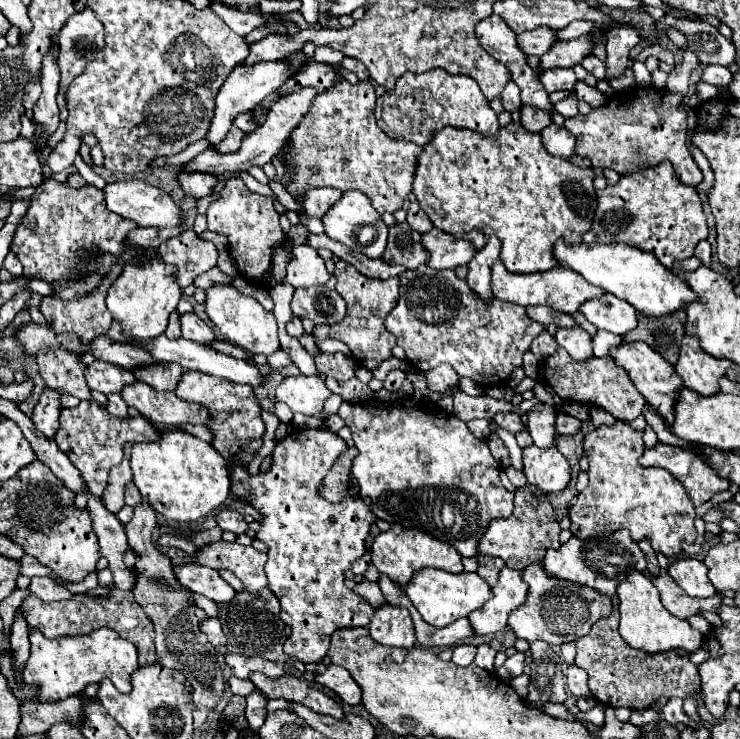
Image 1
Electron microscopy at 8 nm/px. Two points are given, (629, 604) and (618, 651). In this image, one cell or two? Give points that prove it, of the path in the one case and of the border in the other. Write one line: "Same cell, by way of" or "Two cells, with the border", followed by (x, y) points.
Two cells, with the border (616, 598), (619, 602), (619, 633), (625, 640), (625, 643), (629, 644), (629, 647), (635, 648), (637, 651), (647, 652), (649, 655), (675, 651)

